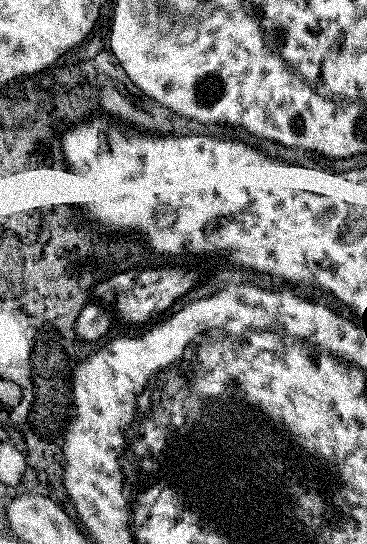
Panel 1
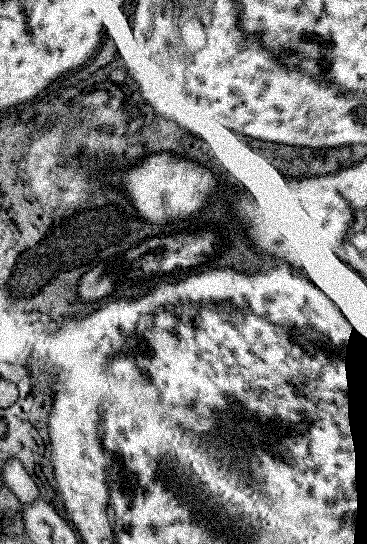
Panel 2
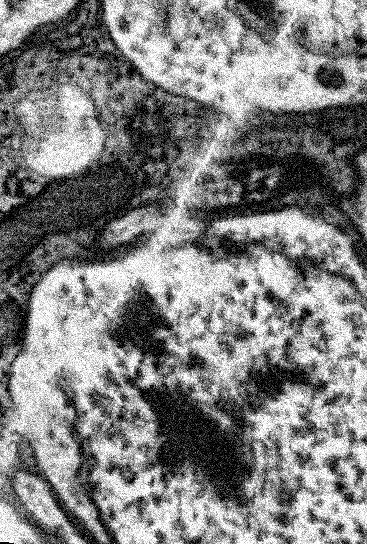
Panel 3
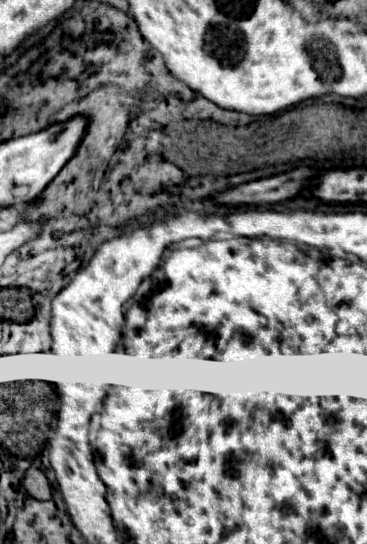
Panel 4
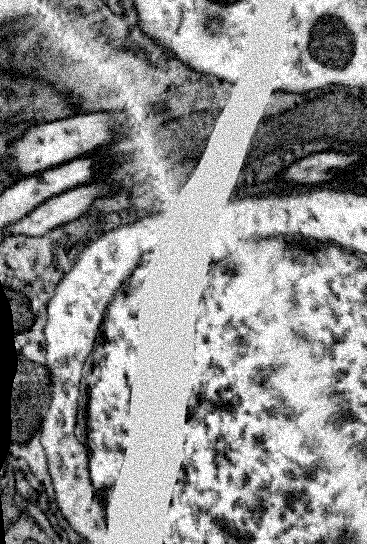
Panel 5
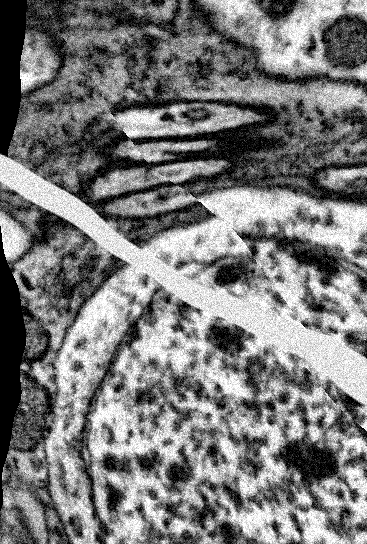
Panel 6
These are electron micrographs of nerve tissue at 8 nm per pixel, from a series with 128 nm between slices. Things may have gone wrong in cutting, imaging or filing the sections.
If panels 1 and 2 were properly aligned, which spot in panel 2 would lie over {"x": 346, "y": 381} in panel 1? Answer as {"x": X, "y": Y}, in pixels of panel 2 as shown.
{"x": 326, "y": 373}

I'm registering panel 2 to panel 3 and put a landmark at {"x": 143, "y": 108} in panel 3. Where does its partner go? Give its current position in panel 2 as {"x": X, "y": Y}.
{"x": 149, "y": 140}

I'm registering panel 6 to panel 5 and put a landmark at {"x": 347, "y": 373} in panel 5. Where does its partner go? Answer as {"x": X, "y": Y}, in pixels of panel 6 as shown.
{"x": 325, "y": 440}

